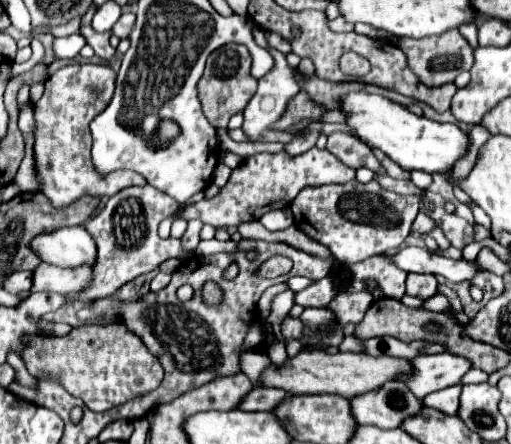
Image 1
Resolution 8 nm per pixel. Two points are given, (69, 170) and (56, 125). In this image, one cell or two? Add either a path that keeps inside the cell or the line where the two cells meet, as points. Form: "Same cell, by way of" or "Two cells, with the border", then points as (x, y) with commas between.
Same cell, by way of (67, 147)

